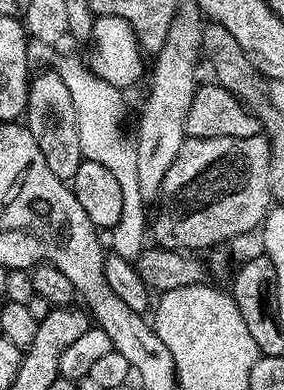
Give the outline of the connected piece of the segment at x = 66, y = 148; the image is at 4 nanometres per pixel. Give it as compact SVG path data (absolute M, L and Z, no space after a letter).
M57 70L44 71L31 78L24 124L34 141L37 142L42 157L46 158L46 165L49 166L50 171L63 181L70 181L84 158L81 153L74 100L71 98L70 89L66 87L66 83L62 81Z

